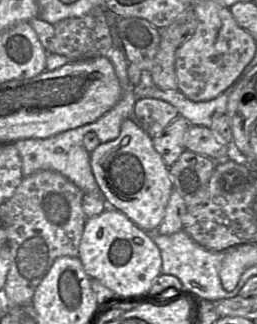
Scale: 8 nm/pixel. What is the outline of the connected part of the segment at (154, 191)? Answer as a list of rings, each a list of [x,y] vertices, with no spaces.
[[[124,120],[116,139],[100,143],[90,152],[90,167],[112,208],[124,213],[145,232],[158,231],[174,186],[168,167],[153,147],[152,138],[134,120]]]

